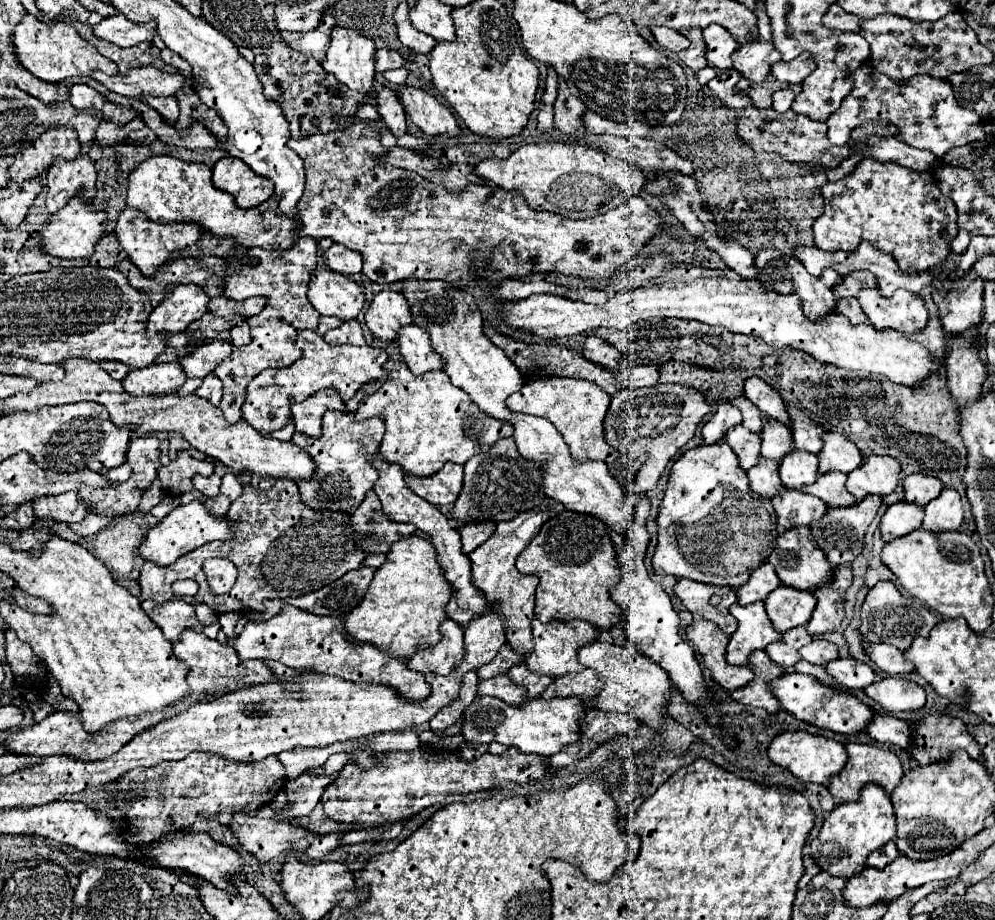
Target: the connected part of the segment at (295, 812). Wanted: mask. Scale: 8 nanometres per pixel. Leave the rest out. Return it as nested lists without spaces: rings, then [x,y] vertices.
[[[303,773],[293,781],[289,779],[285,785],[287,809],[279,821],[291,821],[295,817],[309,815],[317,807],[327,785],[331,785],[331,777],[315,777]]]

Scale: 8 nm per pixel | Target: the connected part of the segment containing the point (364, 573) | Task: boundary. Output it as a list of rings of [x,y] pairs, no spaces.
[[[359,567],[315,593],[307,593],[295,599],[285,599],[285,603],[291,603],[301,611],[311,611],[313,615],[343,617],[359,605],[359,601],[367,593],[373,573],[375,571],[369,567]]]

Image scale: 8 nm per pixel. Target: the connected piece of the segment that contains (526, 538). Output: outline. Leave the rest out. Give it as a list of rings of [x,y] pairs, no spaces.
[[[545,499],[537,509],[517,515],[513,521],[499,523],[493,537],[487,539],[481,547],[477,547],[469,555],[469,559],[473,563],[471,583],[475,583],[475,589],[483,593],[483,597],[487,599],[487,605],[491,605],[495,609],[499,619],[505,619],[503,627],[505,627],[507,643],[511,645],[513,651],[517,651],[521,655],[531,653],[531,647],[533,647],[533,637],[531,637],[531,621],[535,617],[533,597],[535,597],[539,579],[535,579],[533,575],[521,575],[515,569],[515,559],[531,543],[531,539],[539,533],[541,525],[547,519],[555,517],[559,511],[563,511],[561,503],[557,503],[553,499]]]

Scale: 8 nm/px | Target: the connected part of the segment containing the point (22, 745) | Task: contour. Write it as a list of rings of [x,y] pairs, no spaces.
[[[189,695],[187,699],[183,699],[181,703],[153,713],[153,715],[141,715],[135,719],[127,719],[127,721],[117,721],[107,725],[107,729],[103,729],[99,735],[89,735],[83,725],[81,725],[81,715],[79,713],[67,713],[67,711],[55,711],[51,713],[47,719],[43,719],[37,725],[25,727],[21,731],[9,733],[1,743],[7,747],[7,751],[15,753],[15,755],[37,755],[37,757],[47,757],[47,755],[71,755],[73,759],[83,759],[83,761],[101,761],[111,757],[113,753],[117,753],[129,739],[133,739],[139,731],[145,731],[151,725],[157,725],[163,719],[169,719],[173,715],[179,715],[181,711],[187,711],[193,705],[193,695]]]

